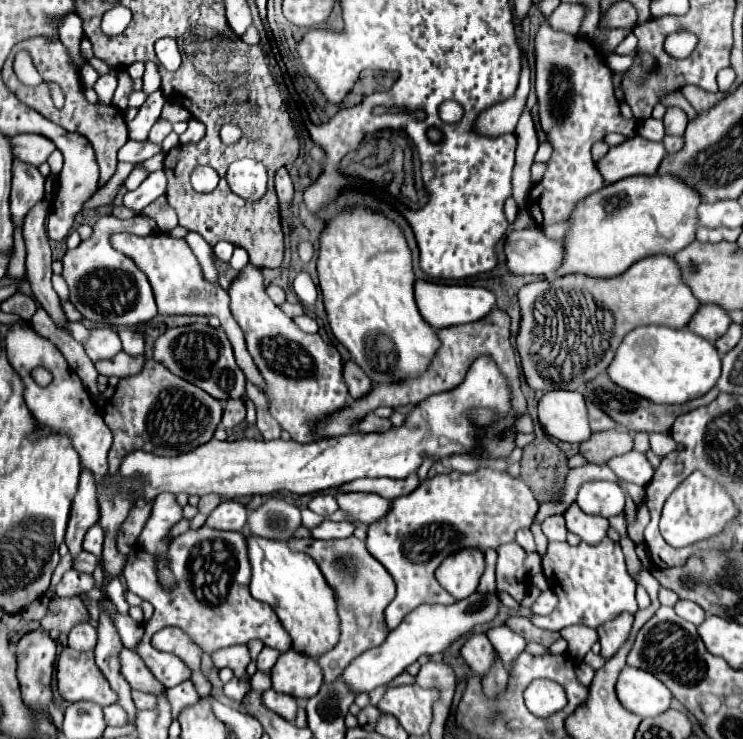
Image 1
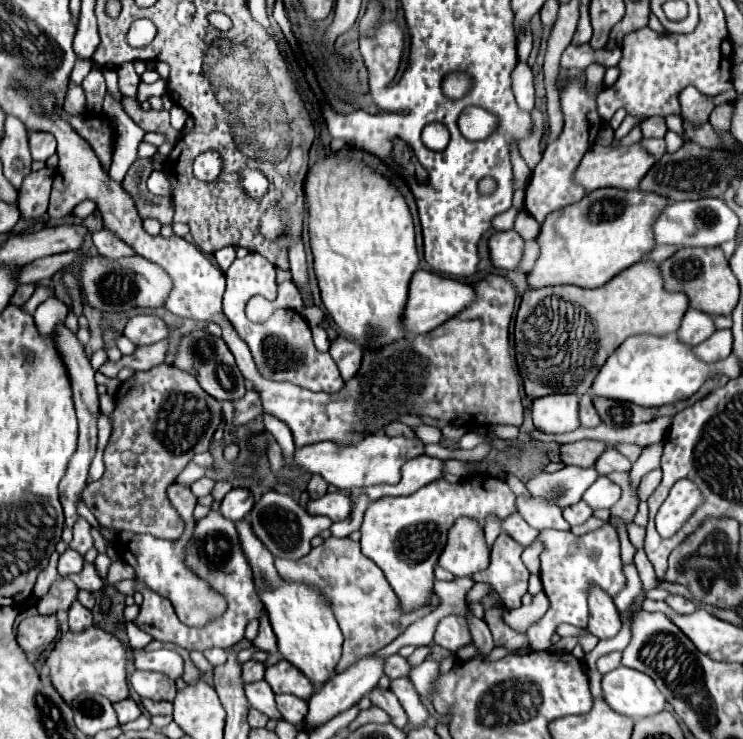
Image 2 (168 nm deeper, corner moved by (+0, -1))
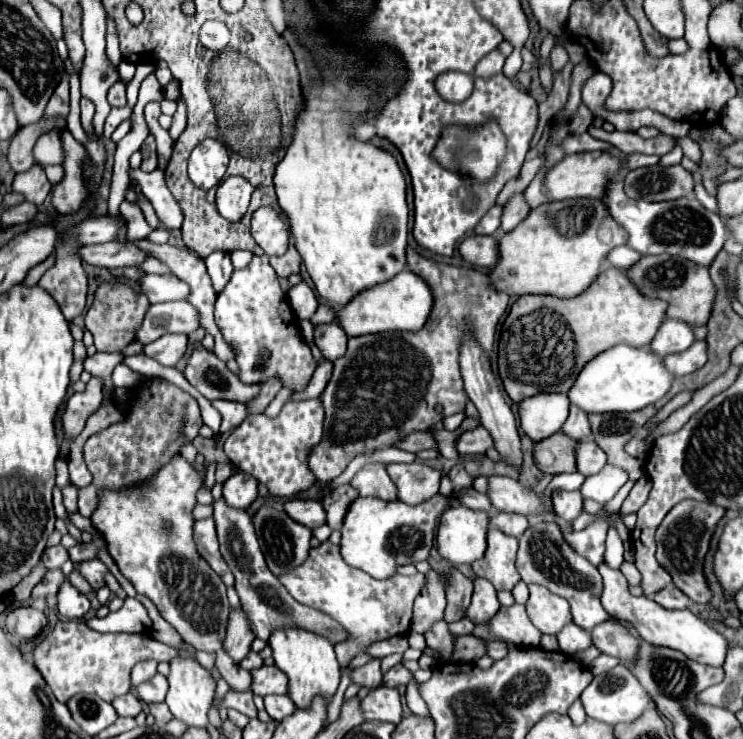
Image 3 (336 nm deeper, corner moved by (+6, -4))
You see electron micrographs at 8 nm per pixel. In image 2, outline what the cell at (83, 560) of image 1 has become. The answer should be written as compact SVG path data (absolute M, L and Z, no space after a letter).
M68 548L64 554L60 554L60 560L58 560L58 574L60 576L68 576L68 574L74 574L74 572L80 572L82 570L82 564L84 564L84 558Z

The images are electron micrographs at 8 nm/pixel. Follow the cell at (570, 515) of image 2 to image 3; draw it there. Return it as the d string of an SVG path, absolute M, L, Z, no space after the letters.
M556 491L554 493L554 513L572 523L582 513L582 495L580 491Z

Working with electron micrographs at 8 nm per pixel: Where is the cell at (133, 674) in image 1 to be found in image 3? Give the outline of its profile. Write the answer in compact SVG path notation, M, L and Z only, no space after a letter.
M156 673L150 681L140 683L136 687L136 693L146 703L162 703L166 699L166 693L168 693L168 681L164 675Z

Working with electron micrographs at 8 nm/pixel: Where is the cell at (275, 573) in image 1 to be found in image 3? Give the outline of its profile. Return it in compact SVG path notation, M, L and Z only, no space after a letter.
M284 625L272 631L268 645L272 647L272 657L276 667L282 669L290 679L290 699L296 707L308 707L316 695L334 695L340 683L340 665L336 661L334 645L320 633Z

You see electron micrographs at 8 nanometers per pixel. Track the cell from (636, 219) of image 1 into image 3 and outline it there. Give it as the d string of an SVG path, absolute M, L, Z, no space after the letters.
M602 199L552 201L530 211L530 215L510 233L500 237L502 263L490 277L496 289L508 295L554 295L574 297L584 293L602 271L602 263L614 247L626 245L628 233L610 215Z

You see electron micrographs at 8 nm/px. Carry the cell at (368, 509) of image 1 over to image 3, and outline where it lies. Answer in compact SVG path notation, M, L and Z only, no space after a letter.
M292 499L284 503L284 511L298 523L316 529L326 523L326 511L322 501L316 499Z

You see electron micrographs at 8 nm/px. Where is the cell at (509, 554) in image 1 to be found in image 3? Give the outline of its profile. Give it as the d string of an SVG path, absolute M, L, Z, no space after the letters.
M490 527L486 555L472 565L476 577L488 579L496 587L496 591L502 589L512 591L514 585L520 581L520 575L514 567L516 551L518 551L518 539L510 535L502 535L502 531Z

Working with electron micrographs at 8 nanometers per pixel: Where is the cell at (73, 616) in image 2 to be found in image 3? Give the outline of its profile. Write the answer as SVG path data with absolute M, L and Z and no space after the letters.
M64 581L64 585L58 591L58 615L60 619L82 619L86 611L90 609L90 601L86 595L82 595L78 589L70 585L70 581Z

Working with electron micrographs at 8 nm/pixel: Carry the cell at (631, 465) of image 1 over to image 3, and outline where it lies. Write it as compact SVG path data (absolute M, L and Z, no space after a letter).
M594 441L578 443L578 471L584 477L600 473L604 465L606 465L606 453Z

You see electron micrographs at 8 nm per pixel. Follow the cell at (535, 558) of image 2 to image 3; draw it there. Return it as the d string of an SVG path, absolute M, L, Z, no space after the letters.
M538 523L526 529L526 533L520 537L516 569L524 583L542 583L550 591L568 599L574 623L584 631L592 631L596 625L610 619L610 615L600 603L602 577L598 569L594 569L594 565L590 565L580 555L574 555L570 547L566 547L566 541L562 539L562 533L556 523Z

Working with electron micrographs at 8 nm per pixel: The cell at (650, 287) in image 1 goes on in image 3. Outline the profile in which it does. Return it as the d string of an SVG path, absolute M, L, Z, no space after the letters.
M616 267L604 269L602 275L598 275L598 279L582 295L572 299L558 299L552 295L518 297L502 325L498 345L498 371L506 393L514 403L520 403L526 397L534 397L540 393L568 393L584 365L592 361L598 353L618 343L626 343L632 347L650 345L662 321L666 319L666 305L668 303L662 299L648 299L646 295L642 295L628 277L628 273Z

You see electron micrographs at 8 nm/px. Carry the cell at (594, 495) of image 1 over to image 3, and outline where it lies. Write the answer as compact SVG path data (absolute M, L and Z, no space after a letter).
M606 465L602 473L586 477L584 485L580 487L580 493L584 499L594 499L598 503L606 503L620 491L620 487L626 481L628 481L628 475L622 469L618 469L614 465Z

